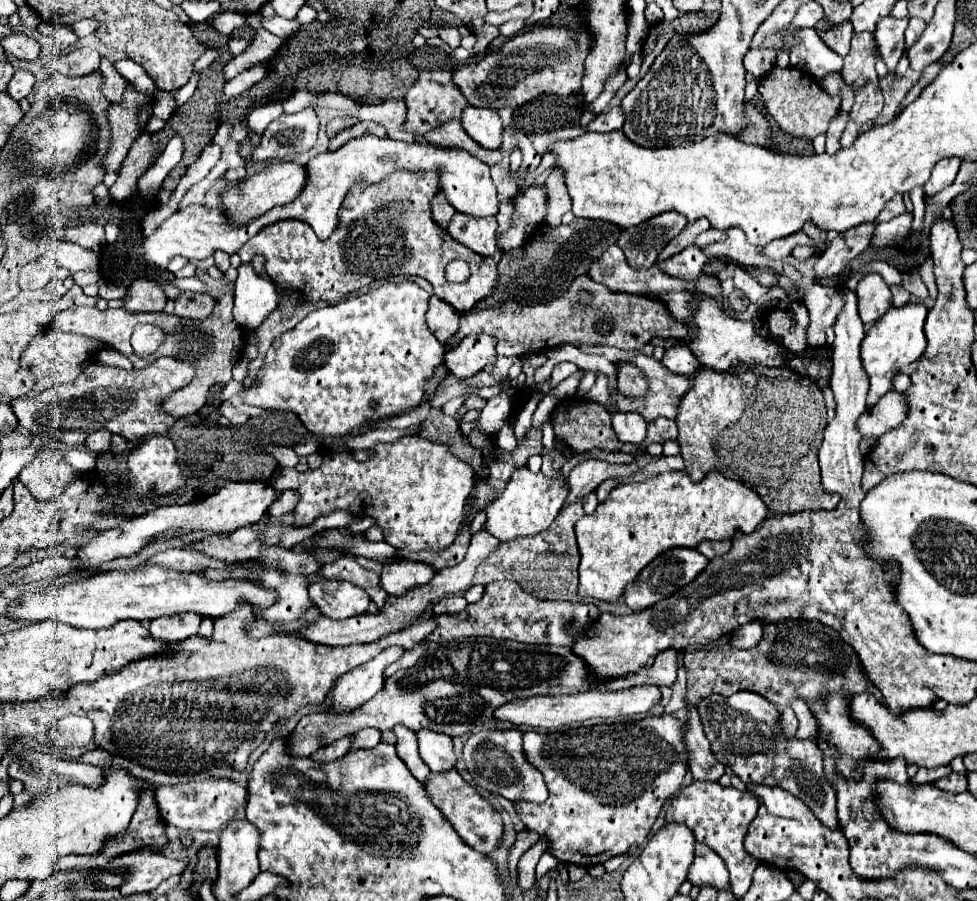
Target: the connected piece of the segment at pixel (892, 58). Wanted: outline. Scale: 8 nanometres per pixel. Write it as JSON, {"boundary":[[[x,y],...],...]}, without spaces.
{"boundary":[[[885,17],[885,19],[881,19],[881,23],[877,23],[875,39],[879,45],[879,53],[881,53],[883,61],[887,63],[889,71],[895,71],[895,67],[905,51],[905,37],[903,37],[905,29],[907,29],[907,19]]]}

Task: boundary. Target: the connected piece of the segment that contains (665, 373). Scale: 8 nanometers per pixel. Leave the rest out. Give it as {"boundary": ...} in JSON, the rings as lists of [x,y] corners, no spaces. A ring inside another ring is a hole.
{"boundary":[[[637,355],[631,363],[637,365],[645,373],[645,377],[649,381],[649,391],[647,391],[647,395],[643,395],[639,399],[621,397],[621,393],[617,391],[617,409],[623,413],[639,413],[645,419],[645,423],[653,423],[657,417],[675,419],[677,407],[681,403],[681,395],[685,395],[689,391],[689,387],[693,387],[693,375],[669,373],[669,369],[665,369],[661,361],[655,361],[653,357],[647,357],[647,355]]]}

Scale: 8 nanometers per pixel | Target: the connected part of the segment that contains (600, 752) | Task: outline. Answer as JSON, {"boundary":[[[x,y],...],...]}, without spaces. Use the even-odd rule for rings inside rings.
{"boundary":[[[661,713],[641,721],[579,727],[565,733],[525,733],[525,757],[543,773],[549,799],[545,803],[517,803],[517,815],[525,821],[527,829],[535,829],[551,841],[549,853],[559,861],[591,867],[605,863],[609,857],[625,855],[633,845],[641,845],[647,839],[665,801],[681,787],[689,769],[689,753],[683,743],[685,729],[685,723],[675,715]]]}

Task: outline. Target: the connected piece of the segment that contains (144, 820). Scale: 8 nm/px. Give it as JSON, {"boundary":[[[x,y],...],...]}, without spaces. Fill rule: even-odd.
{"boundary":[[[141,791],[141,799],[137,803],[137,809],[133,813],[133,819],[127,827],[127,831],[121,831],[121,835],[113,835],[113,839],[109,839],[109,843],[105,843],[105,847],[101,849],[101,853],[97,857],[65,857],[61,859],[61,863],[57,863],[57,873],[59,871],[71,871],[71,869],[81,869],[81,867],[87,867],[87,869],[101,869],[105,867],[109,861],[113,861],[115,857],[119,855],[125,855],[129,851],[135,851],[139,847],[145,847],[145,845],[153,845],[153,847],[167,847],[169,839],[167,839],[167,833],[165,833],[165,821],[161,819],[159,811],[157,811],[157,803],[155,803],[155,791]]]}

